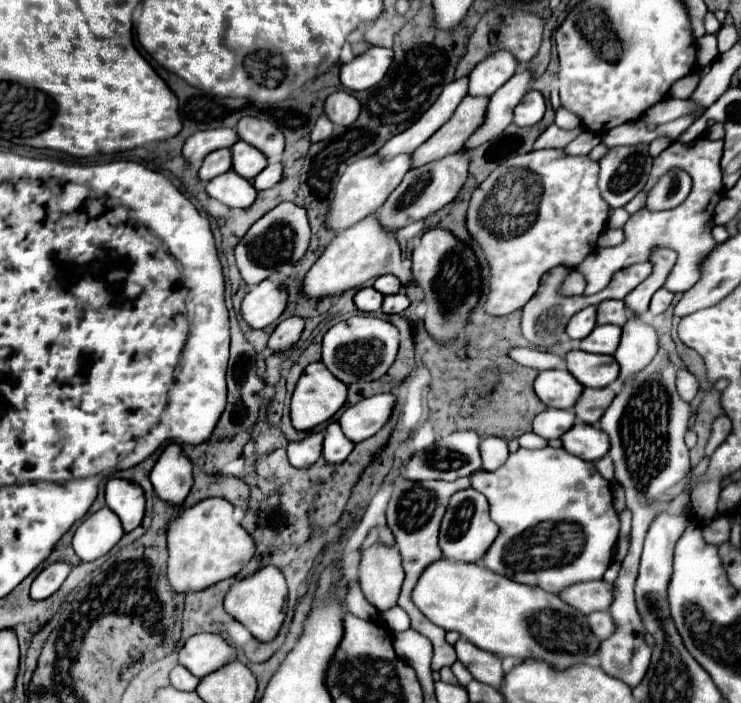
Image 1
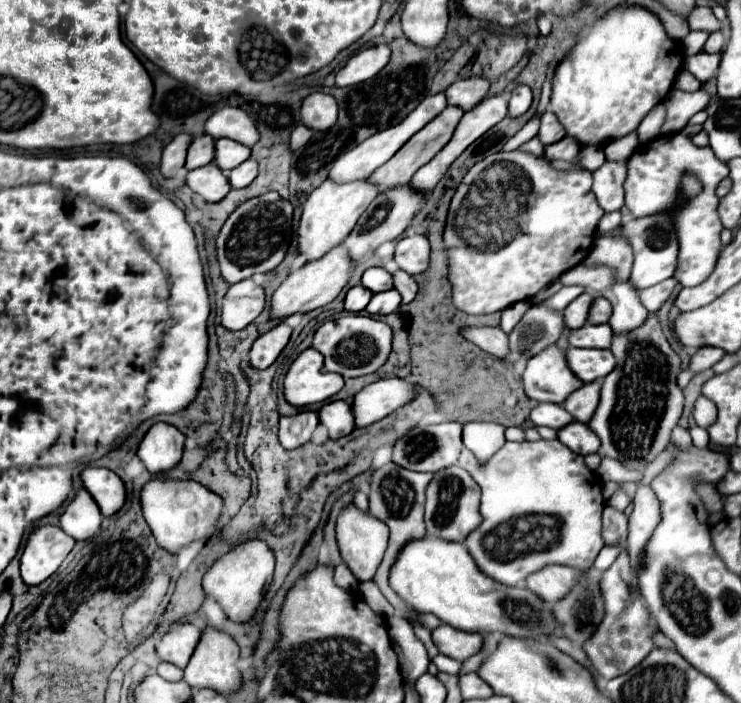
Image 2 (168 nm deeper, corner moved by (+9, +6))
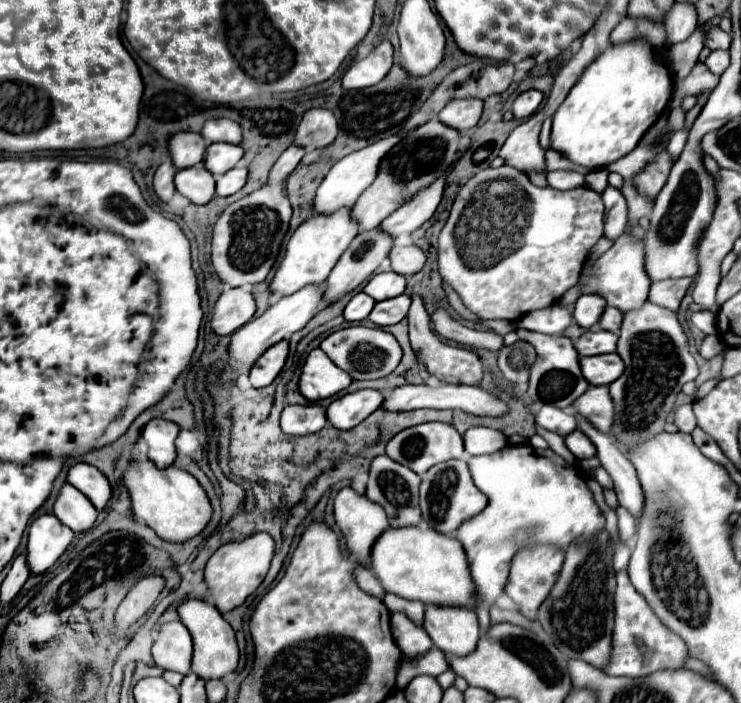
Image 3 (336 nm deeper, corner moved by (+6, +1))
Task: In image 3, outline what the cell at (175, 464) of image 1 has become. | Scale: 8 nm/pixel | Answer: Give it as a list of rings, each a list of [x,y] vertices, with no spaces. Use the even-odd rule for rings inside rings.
[[[151,420],[145,430],[143,438],[149,446],[149,460],[157,468],[167,468],[175,460],[175,440],[179,436],[179,426],[169,420]]]

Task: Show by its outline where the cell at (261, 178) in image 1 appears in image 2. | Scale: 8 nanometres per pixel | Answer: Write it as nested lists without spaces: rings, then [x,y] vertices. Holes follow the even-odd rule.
[[[246,159],[242,165],[238,165],[228,173],[228,183],[232,189],[248,187],[248,183],[256,179],[256,175],[258,175],[258,163],[254,159]]]

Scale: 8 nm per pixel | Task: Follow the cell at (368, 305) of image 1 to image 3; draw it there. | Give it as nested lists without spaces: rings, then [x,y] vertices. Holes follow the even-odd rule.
[[[359,292],[345,306],[345,320],[349,320],[349,322],[361,322],[361,320],[365,320],[369,316],[369,312],[373,310],[373,306],[375,306],[375,300],[371,296]]]

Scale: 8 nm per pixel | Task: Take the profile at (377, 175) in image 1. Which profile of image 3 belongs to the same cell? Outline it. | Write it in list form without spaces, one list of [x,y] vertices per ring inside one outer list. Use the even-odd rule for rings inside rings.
[[[341,208],[333,214],[315,214],[305,220],[291,236],[285,258],[271,282],[271,290],[279,296],[297,292],[305,284],[321,284],[337,264],[339,256],[347,250],[351,240],[359,234],[359,222],[351,216],[351,208]]]

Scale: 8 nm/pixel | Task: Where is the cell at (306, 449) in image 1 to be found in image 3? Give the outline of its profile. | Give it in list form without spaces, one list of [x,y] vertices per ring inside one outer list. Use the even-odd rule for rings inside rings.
[[[285,406],[281,414],[281,430],[289,436],[315,434],[327,426],[321,406]]]

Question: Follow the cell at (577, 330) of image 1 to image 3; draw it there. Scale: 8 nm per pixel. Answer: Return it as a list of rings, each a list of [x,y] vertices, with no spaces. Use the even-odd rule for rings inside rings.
[[[585,294],[581,296],[575,306],[573,306],[573,318],[581,328],[591,328],[593,324],[597,324],[597,320],[601,318],[603,310],[605,310],[607,302],[603,302],[603,298],[595,296],[595,294]]]

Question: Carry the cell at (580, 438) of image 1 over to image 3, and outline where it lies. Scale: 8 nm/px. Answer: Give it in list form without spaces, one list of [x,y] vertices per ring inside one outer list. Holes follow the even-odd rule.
[[[581,430],[571,432],[571,434],[565,438],[565,444],[567,444],[567,448],[573,452],[573,456],[575,456],[577,460],[593,458],[593,456],[597,454],[595,444],[591,444],[591,440],[589,440]]]

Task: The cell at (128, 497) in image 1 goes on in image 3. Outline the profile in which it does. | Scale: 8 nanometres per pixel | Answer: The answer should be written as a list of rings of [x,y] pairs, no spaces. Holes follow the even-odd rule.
[[[75,464],[75,466],[69,468],[67,480],[77,490],[81,490],[93,502],[93,506],[97,510],[103,510],[107,506],[107,502],[111,500],[111,496],[113,496],[113,490],[111,490],[109,480],[95,466]]]

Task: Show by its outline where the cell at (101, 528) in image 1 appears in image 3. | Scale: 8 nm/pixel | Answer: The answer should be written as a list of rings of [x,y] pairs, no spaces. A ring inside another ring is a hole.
[[[65,484],[61,488],[53,512],[75,534],[91,530],[95,526],[95,520],[97,520],[97,510],[95,510],[95,506],[91,506],[91,500],[87,500],[71,484]]]

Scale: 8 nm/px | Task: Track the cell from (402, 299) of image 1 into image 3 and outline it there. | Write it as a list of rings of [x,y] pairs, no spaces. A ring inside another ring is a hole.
[[[407,294],[389,298],[389,300],[381,300],[375,304],[375,308],[369,314],[369,320],[375,326],[389,326],[389,324],[397,324],[399,320],[403,320],[407,316],[411,298]]]

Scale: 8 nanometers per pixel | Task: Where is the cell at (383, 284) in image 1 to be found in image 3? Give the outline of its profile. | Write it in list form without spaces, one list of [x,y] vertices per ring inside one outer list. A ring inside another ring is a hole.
[[[381,272],[381,274],[375,274],[363,286],[363,292],[369,294],[377,302],[387,300],[387,298],[395,298],[405,292],[405,278],[395,272]]]

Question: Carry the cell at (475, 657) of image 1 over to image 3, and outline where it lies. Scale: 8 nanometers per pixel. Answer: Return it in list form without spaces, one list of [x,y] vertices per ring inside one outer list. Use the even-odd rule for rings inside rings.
[[[427,606],[423,628],[447,656],[467,656],[479,642],[477,614],[469,608]]]

